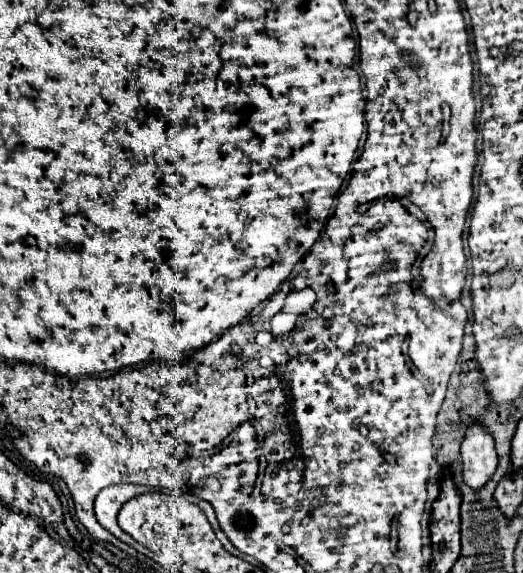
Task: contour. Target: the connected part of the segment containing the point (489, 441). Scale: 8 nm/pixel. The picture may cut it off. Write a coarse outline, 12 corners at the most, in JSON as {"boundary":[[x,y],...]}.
{"boundary":[[470,424],[462,440],[464,482],[478,490],[498,466],[494,438]]}

